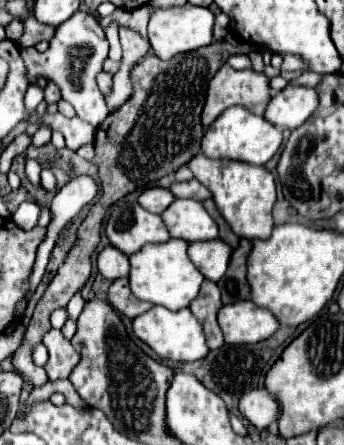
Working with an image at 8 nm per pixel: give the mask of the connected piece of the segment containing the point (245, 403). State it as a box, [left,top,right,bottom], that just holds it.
[238,389,280,429]

